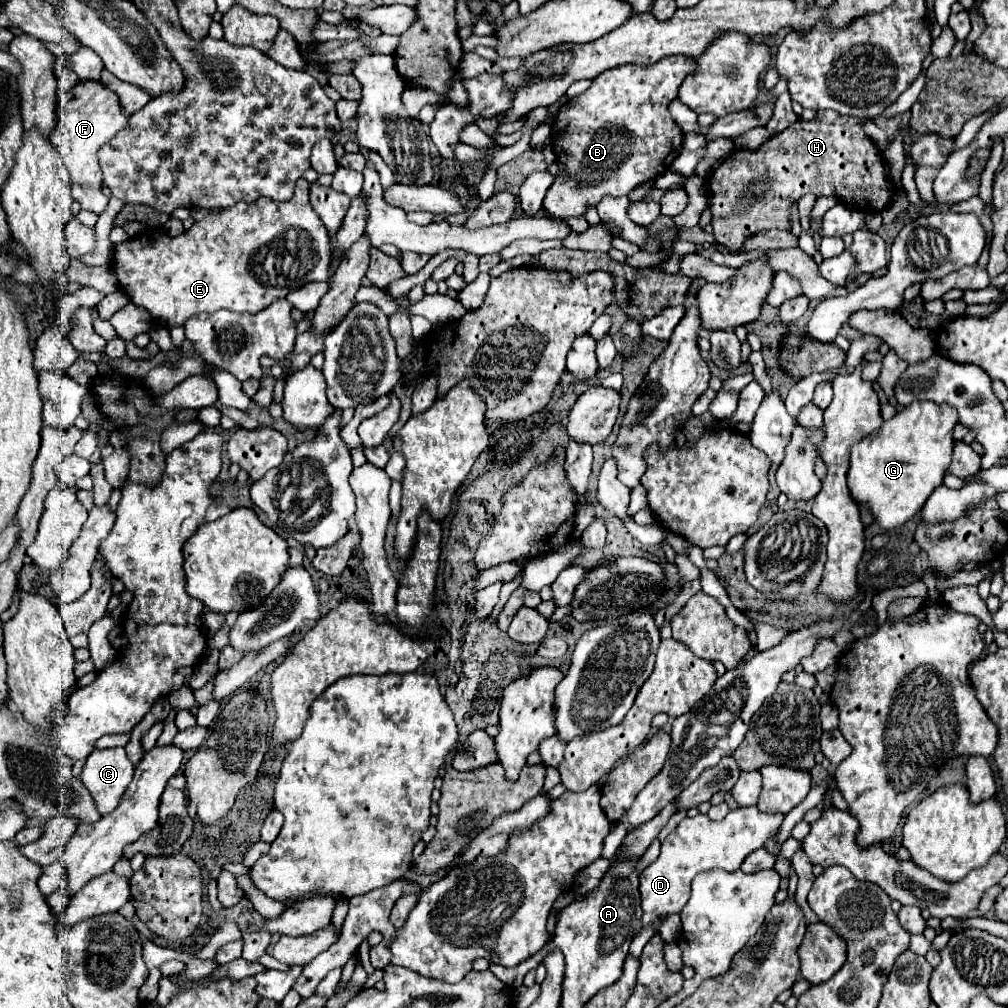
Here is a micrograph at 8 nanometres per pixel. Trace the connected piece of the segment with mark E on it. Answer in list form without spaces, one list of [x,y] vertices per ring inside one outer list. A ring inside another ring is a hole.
[[[300,178],[296,182],[294,196],[286,202],[274,202],[270,198],[260,198],[252,204],[238,202],[230,208],[222,208],[218,214],[208,214],[204,220],[194,222],[190,230],[178,236],[168,236],[158,228],[146,230],[114,246],[112,270],[130,300],[148,310],[152,320],[168,330],[182,326],[196,314],[210,314],[222,308],[240,314],[256,314],[270,306],[276,298],[286,298],[290,290],[302,288],[308,282],[328,280],[328,232],[320,216],[312,210],[308,196],[310,182]]]

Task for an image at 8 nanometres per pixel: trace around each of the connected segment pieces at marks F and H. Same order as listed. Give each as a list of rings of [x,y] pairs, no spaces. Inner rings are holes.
[[[78,82],[68,94],[58,100],[58,124],[52,134],[52,144],[60,154],[72,182],[72,198],[82,210],[100,214],[108,198],[102,194],[102,170],[98,166],[96,152],[114,138],[114,134],[126,128],[128,116],[124,114],[118,96],[100,82]]]
[[[820,110],[813,120],[798,119],[784,132],[768,138],[768,142],[764,142],[756,150],[734,150],[708,178],[708,186],[712,190],[710,212],[714,214],[712,228],[716,242],[724,244],[734,254],[740,252],[746,238],[754,234],[772,228],[790,230],[792,228],[790,206],[796,204],[806,194],[814,194],[816,198],[834,196],[844,204],[852,204],[862,210],[882,212],[894,196],[894,186],[884,172],[884,160],[876,144],[866,136],[862,124],[864,118],[842,116],[834,110]]]

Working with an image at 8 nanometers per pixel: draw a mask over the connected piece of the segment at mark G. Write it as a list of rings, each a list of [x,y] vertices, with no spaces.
[[[928,400],[912,402],[874,430],[874,434],[868,434],[850,448],[848,486],[852,498],[868,506],[878,526],[884,530],[902,526],[924,506],[932,490],[942,484],[952,460],[952,432],[956,424],[958,412],[954,412],[952,406]]]

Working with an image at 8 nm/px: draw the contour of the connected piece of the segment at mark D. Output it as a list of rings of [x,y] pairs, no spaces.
[[[756,806],[732,810],[720,822],[712,822],[706,814],[698,814],[694,818],[686,816],[662,842],[658,860],[640,874],[640,900],[644,910],[642,924],[654,924],[658,928],[668,914],[680,912],[690,898],[690,884],[696,874],[710,868],[736,872],[746,856],[764,848],[766,840],[776,834],[782,820],[784,814],[762,814]]]

